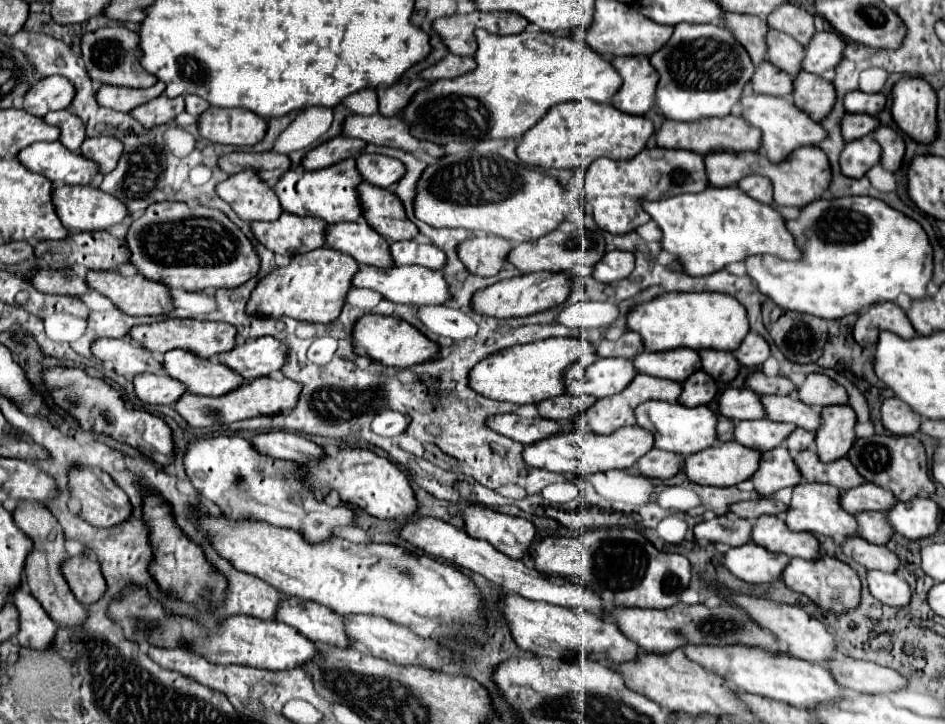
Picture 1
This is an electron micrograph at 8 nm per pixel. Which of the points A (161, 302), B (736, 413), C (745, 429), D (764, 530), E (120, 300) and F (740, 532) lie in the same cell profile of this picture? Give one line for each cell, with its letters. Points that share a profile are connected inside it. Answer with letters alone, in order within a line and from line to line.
A E
B
C
D
F

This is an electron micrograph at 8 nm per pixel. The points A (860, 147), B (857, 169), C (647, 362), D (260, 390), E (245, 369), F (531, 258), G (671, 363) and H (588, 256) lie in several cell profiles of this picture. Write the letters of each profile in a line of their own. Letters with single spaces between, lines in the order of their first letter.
A B
C G
D
E
F H

